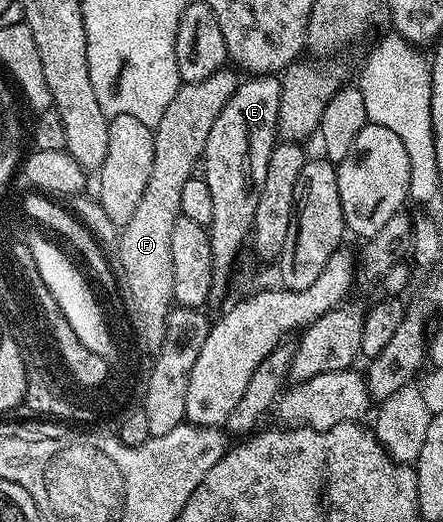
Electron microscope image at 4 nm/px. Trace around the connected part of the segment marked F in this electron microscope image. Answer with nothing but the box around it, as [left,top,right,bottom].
[117,69,237,349]

